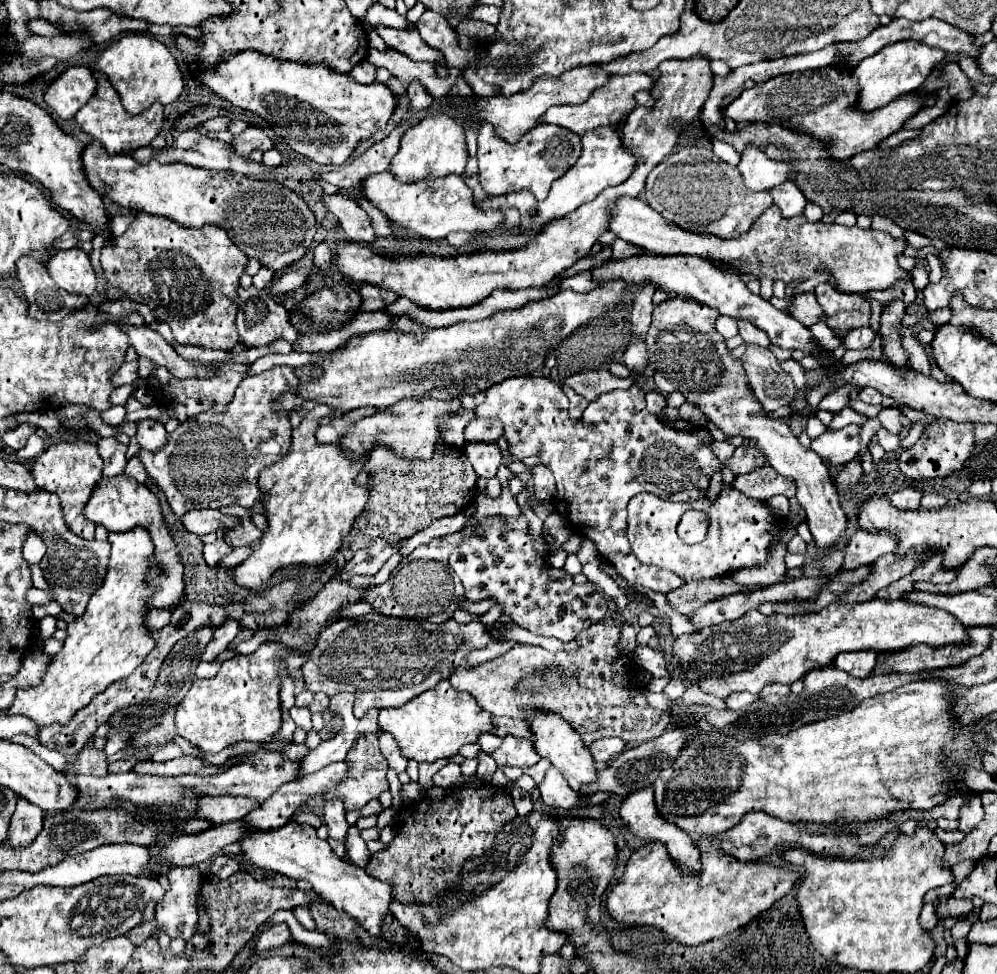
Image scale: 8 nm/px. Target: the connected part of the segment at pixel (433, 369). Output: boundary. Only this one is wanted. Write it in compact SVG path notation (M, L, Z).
M604 281L588 293L564 289L548 299L526 303L520 309L506 309L482 321L428 329L422 343L416 343L414 335L400 331L374 331L352 337L346 347L334 351L330 361L318 361L324 367L324 375L318 383L310 381L310 365L296 369L300 387L296 393L280 397L280 407L292 411L302 399L314 399L340 413L368 405L386 409L404 397L448 399L460 397L462 393L472 395L508 377L532 375L544 365L548 351L552 351L558 341L564 341L580 325L614 311L624 289L626 285L622 281Z

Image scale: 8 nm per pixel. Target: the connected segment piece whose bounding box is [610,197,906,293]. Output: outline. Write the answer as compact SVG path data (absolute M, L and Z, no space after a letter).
M620 197L616 201L616 207L612 209L612 221L610 229L624 241L630 241L632 245L638 245L654 255L698 255L704 259L712 261L724 261L732 267L736 267L742 275L752 275L752 277L768 277L772 281L782 279L784 283L792 281L806 281L818 271L824 271L830 275L834 281L834 287L840 293L866 293L872 289L890 289L898 279L906 277L906 271L898 265L896 255L900 255L906 247L904 239L892 239L890 235L882 231L872 231L872 229L860 229L860 227L846 227L838 223L824 223L824 221L808 221L804 215L796 215L792 219L780 217L780 209L776 205L770 205L752 225L752 229L738 239L720 239L720 237L710 237L708 233L692 233L686 229L680 229L678 225L672 225L660 217L648 203L642 199L632 199L632 197Z

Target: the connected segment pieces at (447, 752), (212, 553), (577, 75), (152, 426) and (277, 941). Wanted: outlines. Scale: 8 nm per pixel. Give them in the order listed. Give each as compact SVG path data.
M448 679L440 681L436 687L414 697L398 709L380 709L378 715L382 731L394 735L402 749L402 755L408 759L416 759L418 763L432 763L436 759L448 759L458 755L462 745L476 743L482 733L494 733L492 719L492 713L482 709L478 711L478 703L474 701L474 697L464 691L458 693Z
M218 539L216 543L205 544L203 547L203 557L210 567L218 567L218 561L222 555L230 553L232 547L228 543L224 543L222 539Z
M580 65L576 69L570 69L568 73L562 73L560 77L540 77L540 81L534 81L534 85L528 91L514 93L512 97L488 97L488 99L476 99L476 111L472 113L478 121L488 121L496 127L496 133L516 143L524 133L528 133L532 127L540 125L540 117L554 105L564 103L582 103L588 99L588 95L594 93L604 81L608 81L608 73L604 73L602 65Z
M142 419L142 421L138 421L136 439L138 439L142 449L156 451L166 443L166 429L164 429L164 425L160 421Z
M278 923L274 927L268 927L262 931L260 939L256 941L256 951L266 951L266 949L274 949L274 947L282 947L286 943L292 941L290 929L286 923Z

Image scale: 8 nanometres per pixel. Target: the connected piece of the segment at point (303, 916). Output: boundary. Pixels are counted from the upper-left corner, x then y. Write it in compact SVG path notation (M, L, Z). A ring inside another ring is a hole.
M296 907L296 909L294 909L294 917L298 919L298 923L300 923L304 929L314 931L314 921L310 919L312 915L310 915L310 911L308 911L306 907Z

